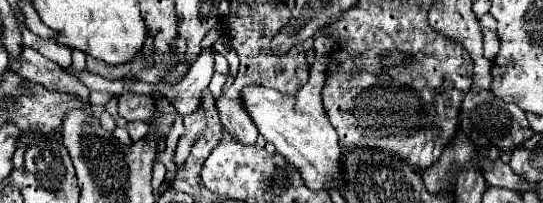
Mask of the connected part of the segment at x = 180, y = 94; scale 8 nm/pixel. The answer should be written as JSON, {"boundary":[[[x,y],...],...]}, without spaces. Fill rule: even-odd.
{"boundary":[[[211,47],[203,49],[201,55],[197,57],[197,61],[193,63],[193,67],[189,69],[189,75],[185,75],[185,79],[181,83],[177,83],[177,87],[157,87],[171,105],[175,105],[175,109],[181,115],[193,113],[199,105],[201,93],[207,89],[213,73],[215,73],[215,51]]]}

